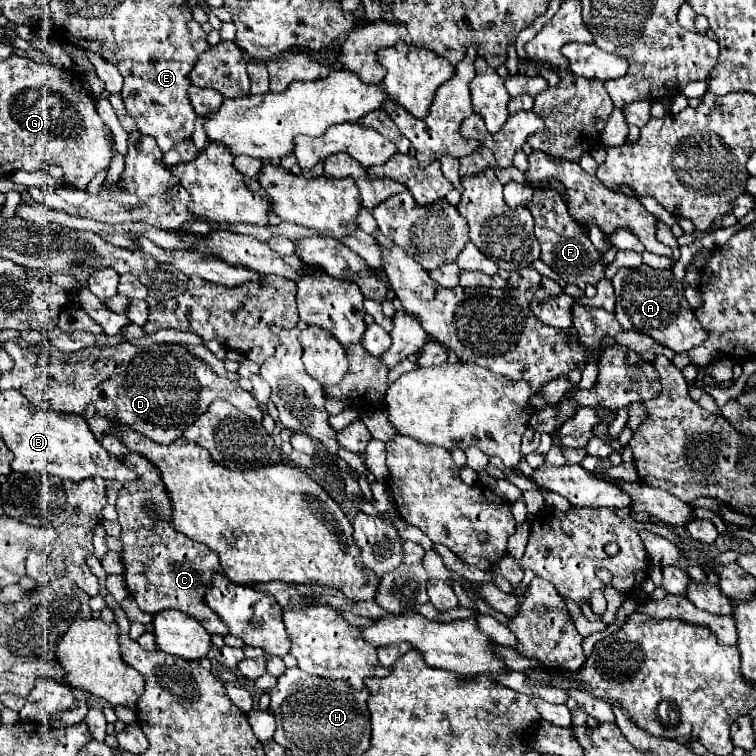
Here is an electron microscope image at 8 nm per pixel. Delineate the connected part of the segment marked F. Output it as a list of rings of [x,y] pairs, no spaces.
[[[537,189],[533,199],[527,203],[527,209],[533,209],[535,235],[541,243],[541,261],[547,263],[567,285],[575,285],[585,291],[587,285],[597,285],[597,281],[605,277],[603,255],[593,247],[583,227],[573,221],[559,193],[553,189]]]

